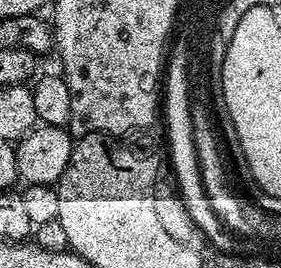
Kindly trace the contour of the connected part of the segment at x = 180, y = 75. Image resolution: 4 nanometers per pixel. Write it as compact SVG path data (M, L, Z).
M174 42L171 47L168 63L166 66L166 77L164 80L164 99L162 102L162 114L166 116L166 136L168 138L168 148L170 150L170 162L172 173L176 177L177 189L181 193L181 198L186 204L187 211L194 218L203 232L207 243L218 248L222 252L234 251L239 241L223 225L221 219L215 214L212 208L203 180L195 148L195 140L192 128L191 111L188 110L187 93L184 91L184 44Z

